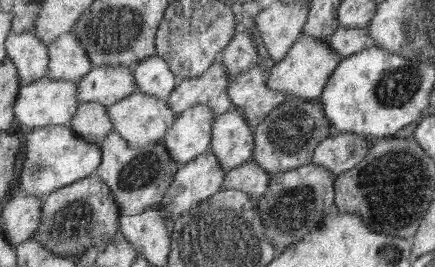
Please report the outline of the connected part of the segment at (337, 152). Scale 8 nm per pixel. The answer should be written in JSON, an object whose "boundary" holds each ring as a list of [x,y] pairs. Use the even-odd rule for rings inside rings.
{"boundary":[[[335,132],[315,148],[314,163],[333,171],[335,176],[357,167],[370,152],[373,140],[357,133]]]}

